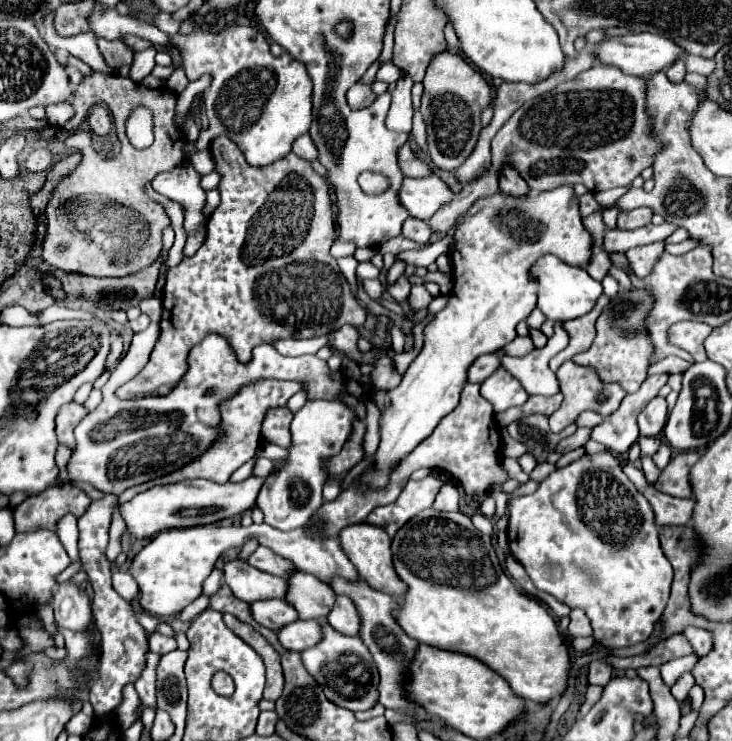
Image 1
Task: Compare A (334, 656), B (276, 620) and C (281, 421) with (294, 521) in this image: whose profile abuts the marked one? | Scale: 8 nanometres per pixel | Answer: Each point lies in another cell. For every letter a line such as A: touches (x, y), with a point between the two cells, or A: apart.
A: apart
B: apart
C: touches (290, 432)

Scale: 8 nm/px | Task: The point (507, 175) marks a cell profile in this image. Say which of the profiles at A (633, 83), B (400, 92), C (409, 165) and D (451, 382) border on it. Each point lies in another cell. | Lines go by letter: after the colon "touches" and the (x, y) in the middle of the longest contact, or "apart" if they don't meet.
A: touches (519, 176)
B: apart
C: apart
D: touches (513, 197)

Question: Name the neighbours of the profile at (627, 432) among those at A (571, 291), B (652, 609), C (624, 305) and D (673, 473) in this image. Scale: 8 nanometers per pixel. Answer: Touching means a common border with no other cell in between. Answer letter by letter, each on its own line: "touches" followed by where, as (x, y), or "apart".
A: apart
B: touches (611, 450)
C: touches (638, 388)
D: apart

